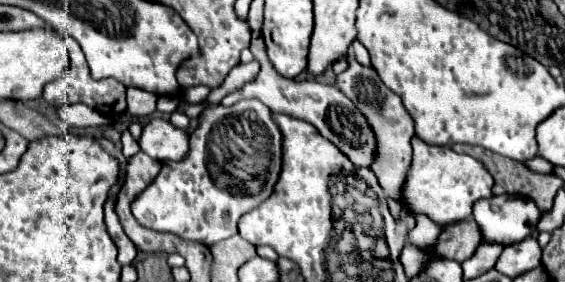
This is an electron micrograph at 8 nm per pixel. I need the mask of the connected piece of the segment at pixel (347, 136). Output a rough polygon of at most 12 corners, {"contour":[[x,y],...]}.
{"contour":[[250,50],[256,80],[221,100],[258,98],[272,112],[310,122],[356,166],[376,148],[366,118],[336,86],[290,80]]}

